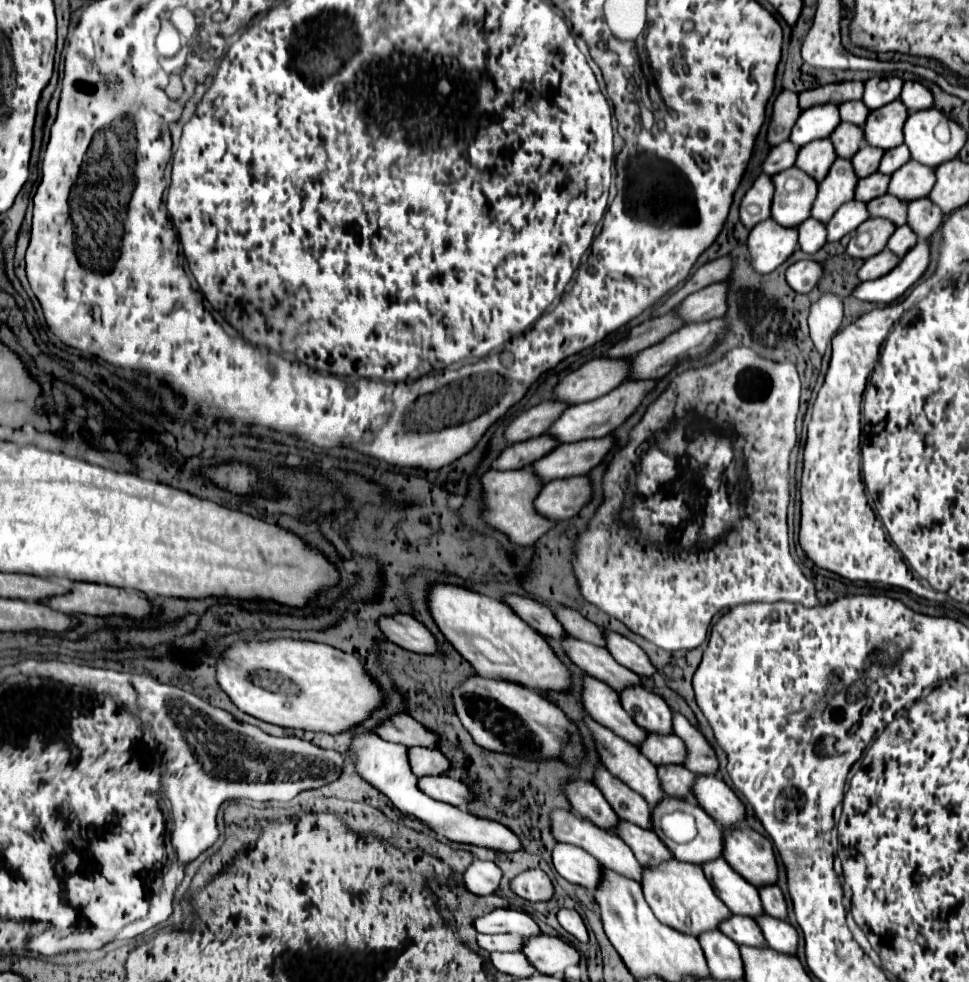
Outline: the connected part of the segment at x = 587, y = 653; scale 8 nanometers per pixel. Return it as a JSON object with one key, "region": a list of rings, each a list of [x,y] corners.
{"region":[[[562,638],[560,640],[562,650],[566,656],[586,674],[596,676],[608,684],[612,684],[618,692],[624,684],[640,684],[640,676],[630,672],[628,668],[616,664],[616,660],[606,652],[606,648],[600,648],[596,644],[578,640],[578,638]]]}

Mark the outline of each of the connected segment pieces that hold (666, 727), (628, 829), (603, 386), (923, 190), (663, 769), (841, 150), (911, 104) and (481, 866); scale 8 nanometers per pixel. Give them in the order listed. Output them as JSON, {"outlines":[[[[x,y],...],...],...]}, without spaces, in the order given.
{"outlines":[[[[626,686],[620,692],[620,702],[640,728],[654,732],[672,732],[672,712],[662,696],[642,686]]],[[[618,820],[618,824],[612,828],[612,834],[622,838],[632,848],[640,864],[656,864],[662,858],[668,860],[672,856],[664,848],[664,842],[652,830],[644,830],[628,820]]],[[[594,358],[566,374],[554,386],[554,400],[574,406],[596,400],[624,382],[624,360]]],[[[910,160],[908,164],[898,168],[890,176],[888,194],[896,196],[896,198],[900,198],[904,202],[918,200],[918,198],[928,196],[934,182],[936,182],[936,176],[934,176],[932,168],[924,168],[922,164],[914,164]]],[[[662,764],[658,766],[658,778],[662,792],[666,796],[688,796],[692,794],[692,772],[682,764]]],[[[842,122],[838,124],[838,128],[832,132],[830,136],[832,144],[834,144],[834,150],[840,158],[852,158],[860,144],[864,142],[864,136],[860,136],[860,126],[856,124],[848,124],[848,122]]],[[[904,82],[902,86],[902,94],[900,94],[902,104],[908,108],[908,112],[916,112],[916,110],[926,110],[932,106],[932,94],[930,90],[920,84],[920,82]]],[[[474,856],[474,860],[470,862],[470,866],[464,870],[462,874],[462,882],[464,886],[478,896],[486,896],[486,894],[494,894],[498,890],[502,872],[500,868],[490,862],[490,860],[480,860]]]]}

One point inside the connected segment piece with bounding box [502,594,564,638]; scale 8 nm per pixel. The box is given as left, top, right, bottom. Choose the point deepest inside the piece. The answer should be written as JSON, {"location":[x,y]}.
{"location":[536,614]}

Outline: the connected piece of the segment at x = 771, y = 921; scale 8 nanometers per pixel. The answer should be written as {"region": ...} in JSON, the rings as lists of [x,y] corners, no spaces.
{"region":[[[760,914],[754,920],[760,926],[760,930],[766,938],[766,944],[770,948],[776,948],[776,950],[788,952],[788,954],[796,954],[798,934],[796,934],[794,926],[790,926],[786,920],[774,918],[770,914]]]}

